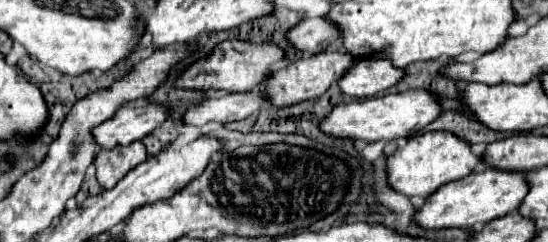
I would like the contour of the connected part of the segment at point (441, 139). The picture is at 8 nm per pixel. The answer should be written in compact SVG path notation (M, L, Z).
M450 131L418 133L408 139L408 145L404 149L398 149L388 157L390 185L408 197L414 197L414 195L430 197L438 187L474 173L480 163L482 159L474 155L468 141L464 141L462 137Z

